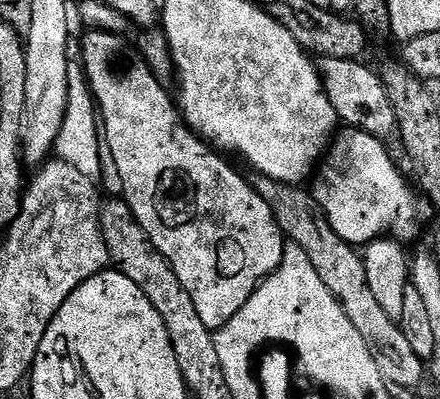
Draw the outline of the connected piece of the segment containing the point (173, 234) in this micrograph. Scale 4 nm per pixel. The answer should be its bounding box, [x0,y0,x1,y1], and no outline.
[81,29,285,333]

